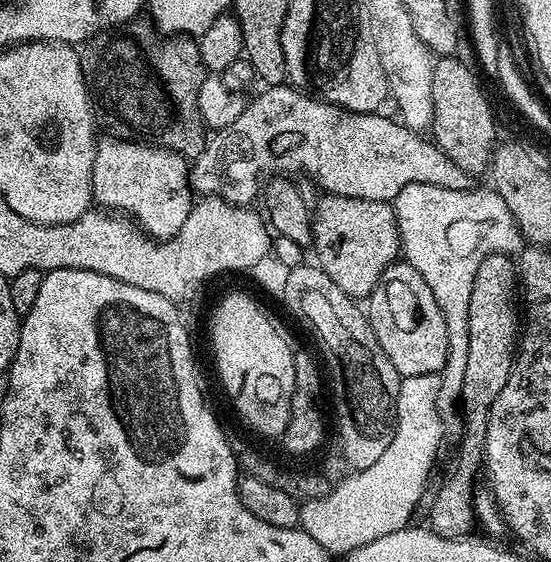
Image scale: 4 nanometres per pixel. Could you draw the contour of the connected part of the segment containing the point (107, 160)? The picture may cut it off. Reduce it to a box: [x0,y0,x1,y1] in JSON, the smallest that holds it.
[92,134,194,239]

